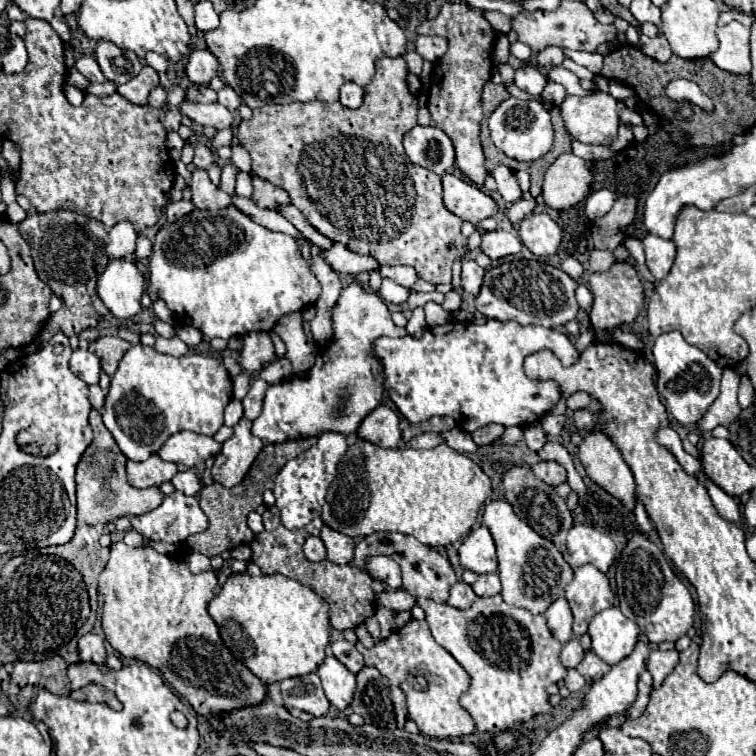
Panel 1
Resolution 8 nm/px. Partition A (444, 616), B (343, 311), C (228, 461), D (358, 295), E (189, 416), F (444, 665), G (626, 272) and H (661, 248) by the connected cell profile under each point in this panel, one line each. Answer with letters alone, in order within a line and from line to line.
A
B D
C
E
F
G
H

